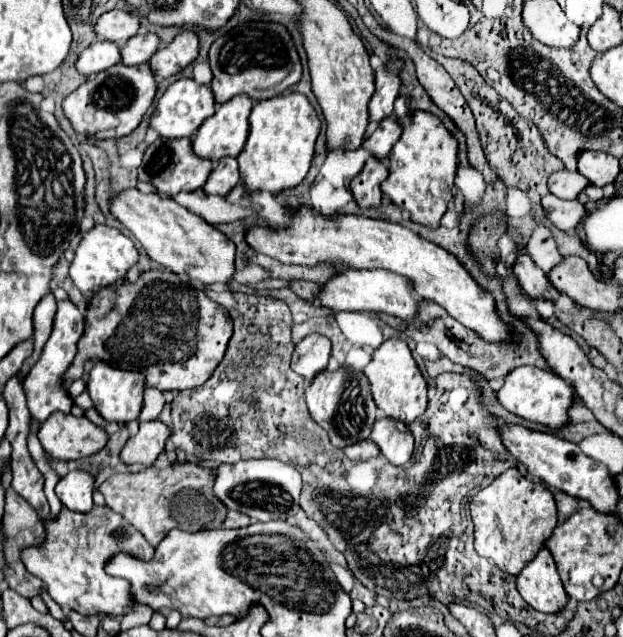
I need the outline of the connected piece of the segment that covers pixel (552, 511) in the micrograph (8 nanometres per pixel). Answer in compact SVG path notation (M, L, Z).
M516 468L500 474L490 486L480 490L470 502L474 522L474 548L480 556L492 560L502 572L518 576L534 560L544 540L556 526L556 504L544 484L532 484Z

